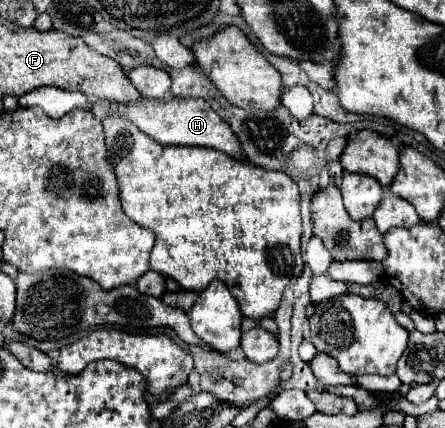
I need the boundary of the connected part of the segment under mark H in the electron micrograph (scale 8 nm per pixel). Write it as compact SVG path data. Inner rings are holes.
M173 98L171 102L143 100L135 106L117 106L107 100L95 100L93 114L99 120L115 110L121 116L127 116L141 132L149 134L163 146L207 146L219 152L227 152L229 156L243 156L243 148L237 134L225 120L219 118L219 114L203 98Z

